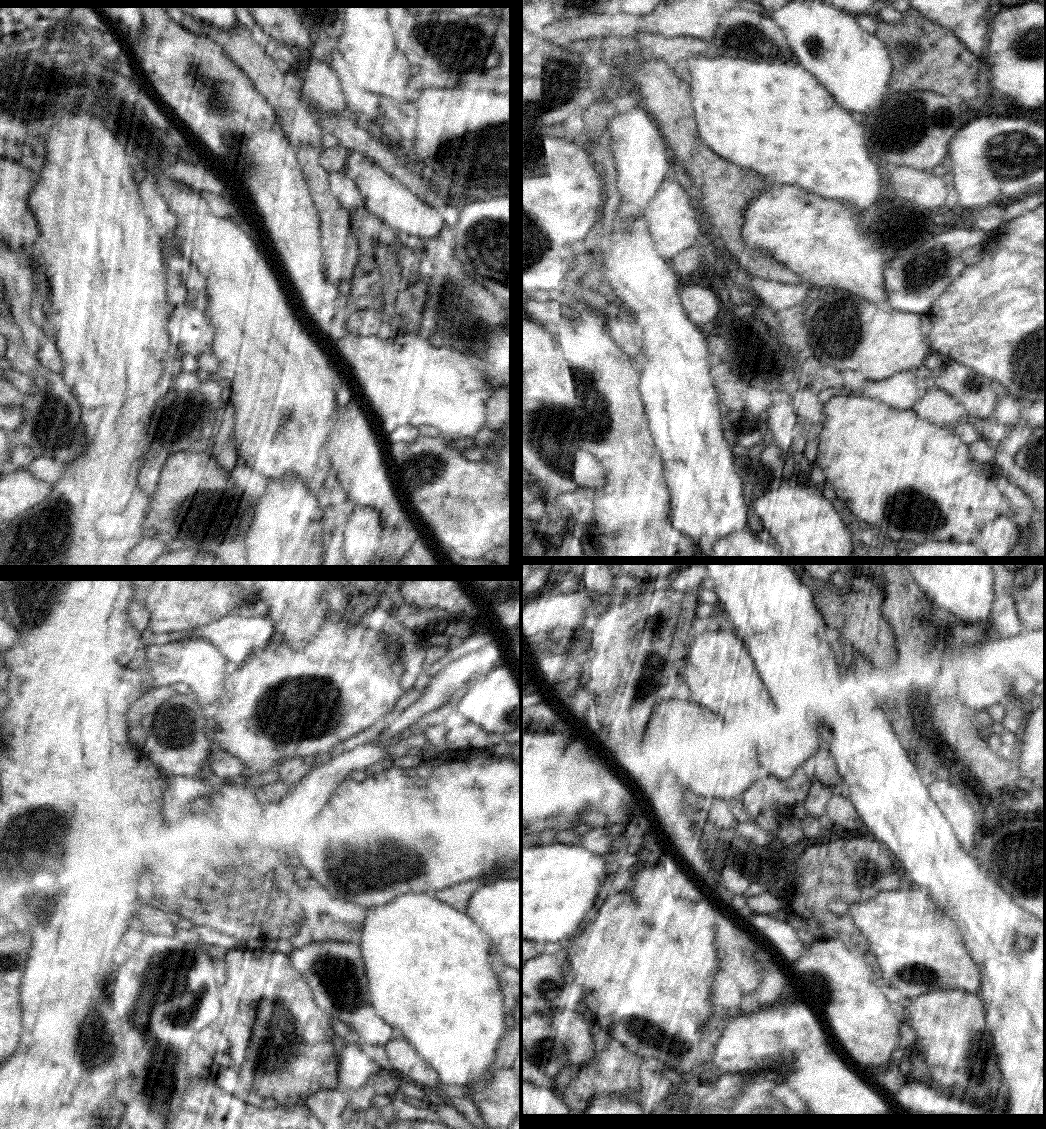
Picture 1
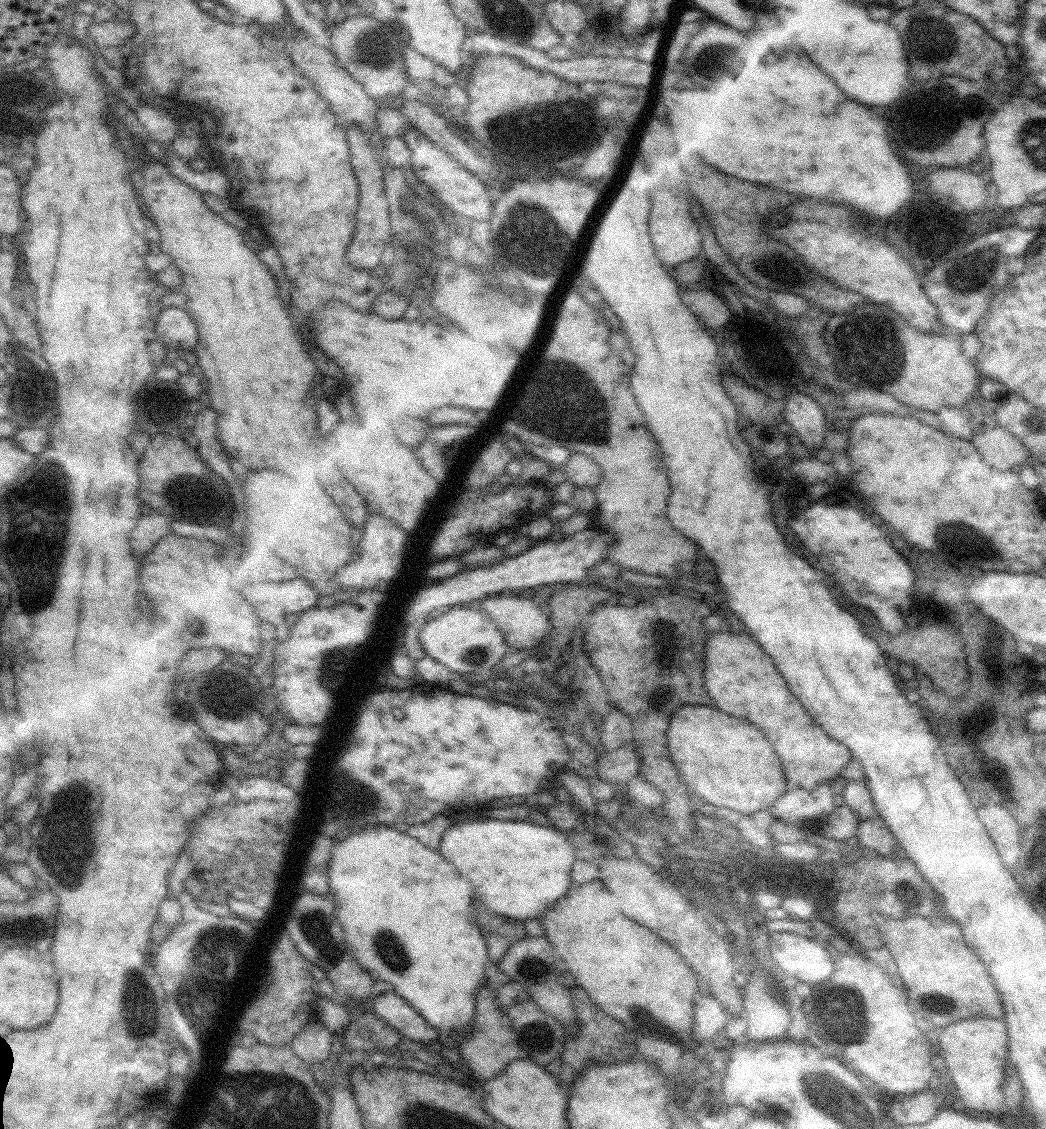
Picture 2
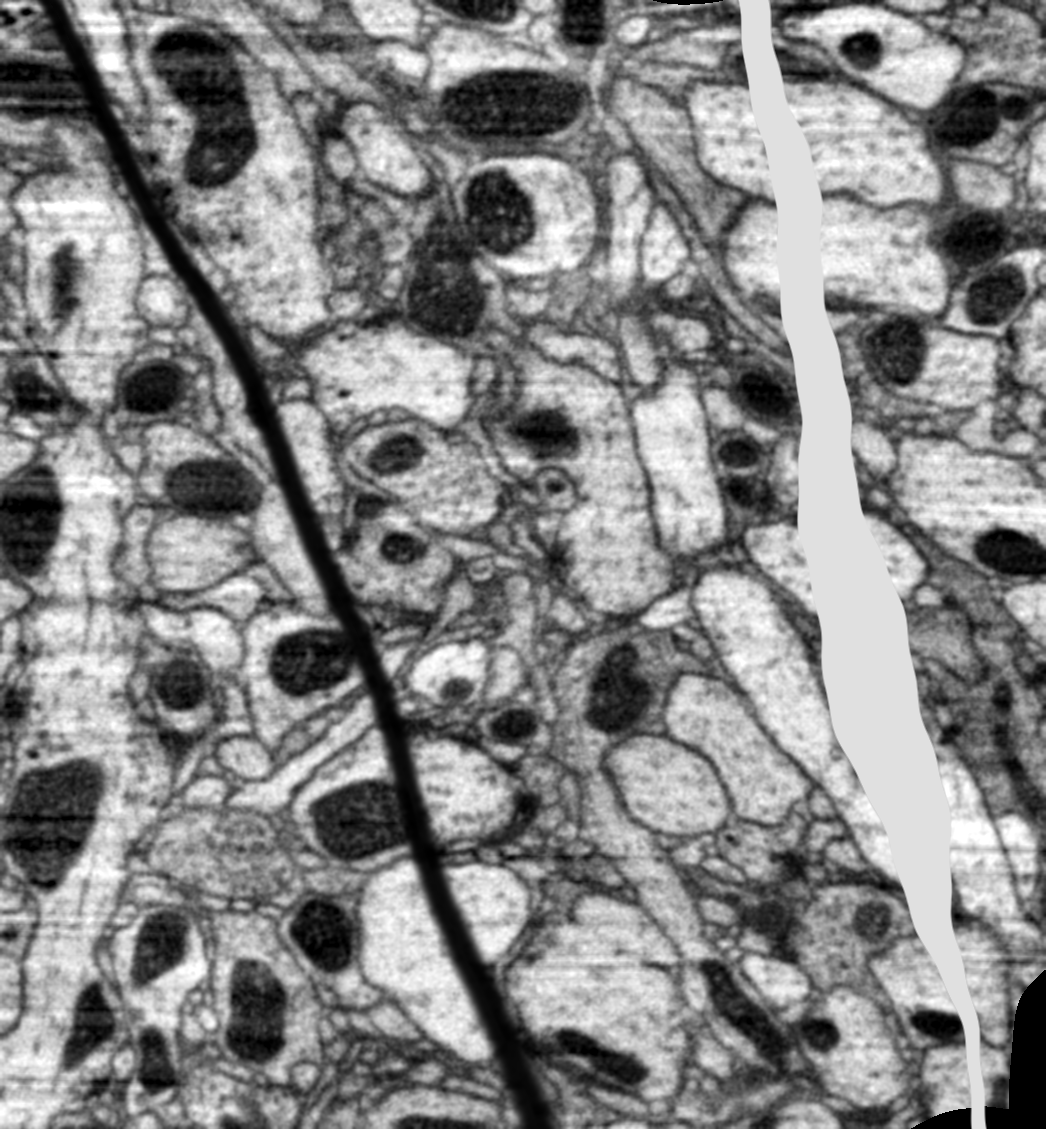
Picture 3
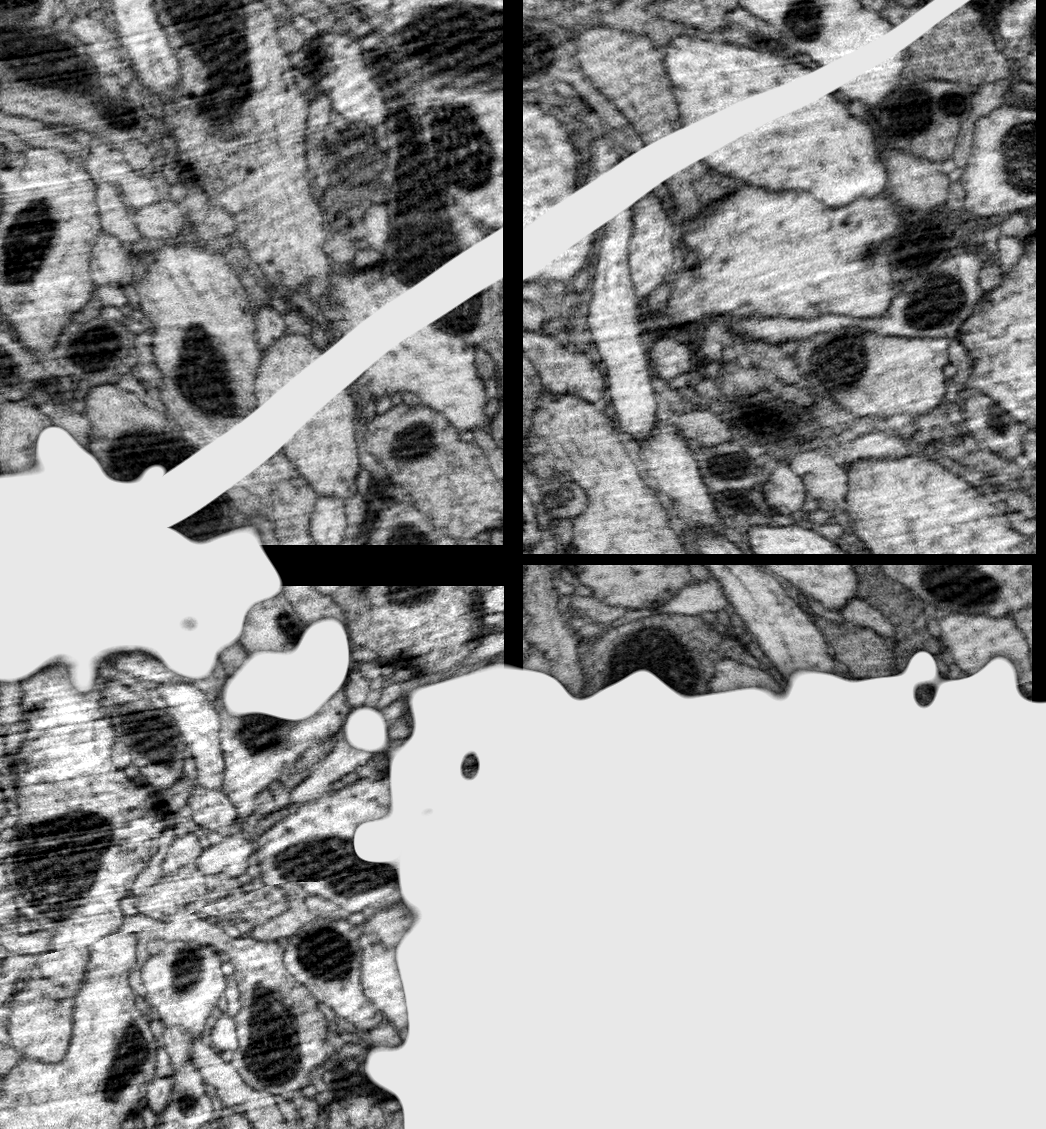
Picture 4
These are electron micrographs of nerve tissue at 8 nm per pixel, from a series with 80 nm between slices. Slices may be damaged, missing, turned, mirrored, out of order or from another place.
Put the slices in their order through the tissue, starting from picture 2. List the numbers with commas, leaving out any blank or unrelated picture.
2, 1, 3, 4

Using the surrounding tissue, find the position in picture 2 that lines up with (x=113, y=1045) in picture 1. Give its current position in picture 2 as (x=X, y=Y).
(x=159, y=1021)

